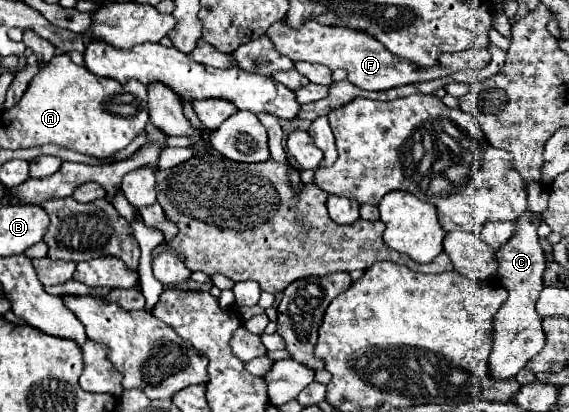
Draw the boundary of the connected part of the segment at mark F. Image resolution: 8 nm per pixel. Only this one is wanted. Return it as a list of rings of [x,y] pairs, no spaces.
[[[279,20],[267,30],[267,36],[273,40],[275,48],[287,58],[291,58],[293,62],[315,62],[315,64],[327,66],[329,70],[343,68],[347,70],[347,80],[363,90],[389,90],[389,88],[405,86],[405,84],[429,82],[435,78],[451,76],[457,70],[467,70],[467,68],[481,70],[489,64],[487,48],[475,48],[475,50],[465,50],[465,52],[441,54],[439,66],[433,66],[433,68],[425,68],[425,70],[413,68],[413,62],[405,58],[397,58],[369,34],[339,28],[339,26],[323,26],[317,22],[305,22],[301,28],[289,28],[283,20]]]

